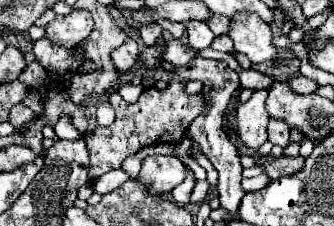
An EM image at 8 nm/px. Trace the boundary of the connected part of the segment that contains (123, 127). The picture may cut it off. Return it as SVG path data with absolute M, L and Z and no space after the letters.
M171 81L165 91L149 87L133 105L125 103L119 95L111 93L109 103L117 113L115 123L109 127L95 127L89 135L85 135L85 141L91 153L91 167L89 167L91 181L99 179L103 173L111 169L119 169L129 155L135 155L139 149L147 145L179 143L187 133L187 127L191 125L191 121L205 111L203 95L187 95L183 81Z

